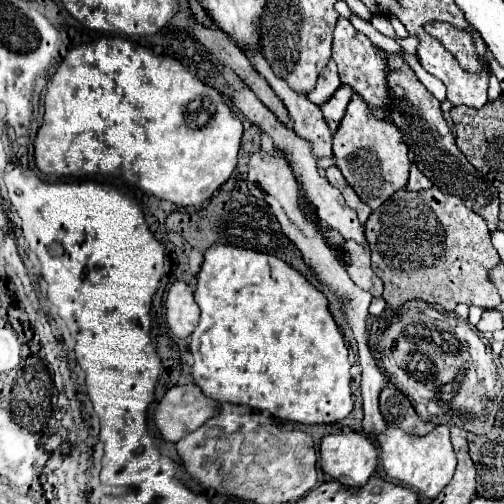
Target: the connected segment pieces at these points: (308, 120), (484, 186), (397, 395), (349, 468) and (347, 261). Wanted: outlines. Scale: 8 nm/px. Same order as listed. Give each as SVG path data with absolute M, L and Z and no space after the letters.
M244 48L244 52L248 58L252 54L254 68L268 80L272 90L280 96L280 100L288 108L288 112L294 120L294 132L300 138L312 142L312 154L316 158L332 156L332 132L330 132L328 124L324 122L320 108L316 104L312 104L306 96L300 96L300 94L288 90L288 86L284 86L282 80L272 74L272 68L268 66L268 62L262 58L260 52L254 52L250 48Z
M388 54L388 66L392 66L394 70L388 76L392 88L390 118L402 132L404 142L408 144L410 162L418 166L420 172L424 172L424 176L428 176L436 188L464 198L468 208L478 212L486 220L488 230L494 232L498 226L498 194L492 188L492 184L466 160L466 156L456 146L454 134L442 116L440 102L418 82L416 74L408 68L408 64L400 56Z
M392 384L380 392L380 412L386 424L398 426L408 434L424 436L434 428L434 422L424 422L412 408L410 400Z
M336 432L322 438L322 470L348 488L360 488L378 466L378 452L366 434Z
M344 242L344 266L352 282L370 292L374 298L382 296L382 282L370 268L370 248L362 248L356 242Z

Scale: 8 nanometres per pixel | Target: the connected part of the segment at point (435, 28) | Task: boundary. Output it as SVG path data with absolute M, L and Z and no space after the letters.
M432 22L426 24L428 34L436 36L436 40L440 40L462 64L462 68L466 68L468 72L478 72L480 60L474 54L474 44L472 44L472 36L468 32L460 32L458 28L444 24L444 22Z

